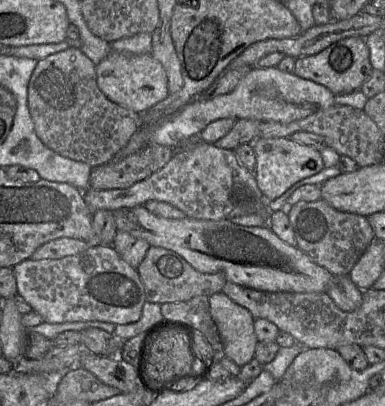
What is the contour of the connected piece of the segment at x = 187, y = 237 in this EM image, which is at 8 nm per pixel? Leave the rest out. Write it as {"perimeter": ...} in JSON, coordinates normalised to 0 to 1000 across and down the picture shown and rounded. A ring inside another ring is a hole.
{"perimeter":[[[374,505],[309,515],[294,522],[301,559],[340,579],[379,591],[390,606],[421,608],[457,621],[506,665],[522,672],[577,670],[590,692],[686,719],[847,719],[865,677],[821,650],[771,606],[756,606],[730,591],[696,554],[629,557],[595,539],[512,542],[496,537],[431,539],[387,522]]]}

